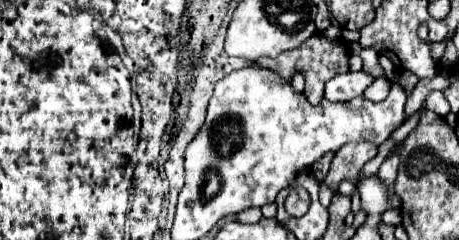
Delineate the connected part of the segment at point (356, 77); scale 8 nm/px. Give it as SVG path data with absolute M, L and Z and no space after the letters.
M360 70L360 72L346 72L338 74L332 80L326 82L324 98L330 102L348 102L356 96L362 96L362 92L374 82L374 76Z

